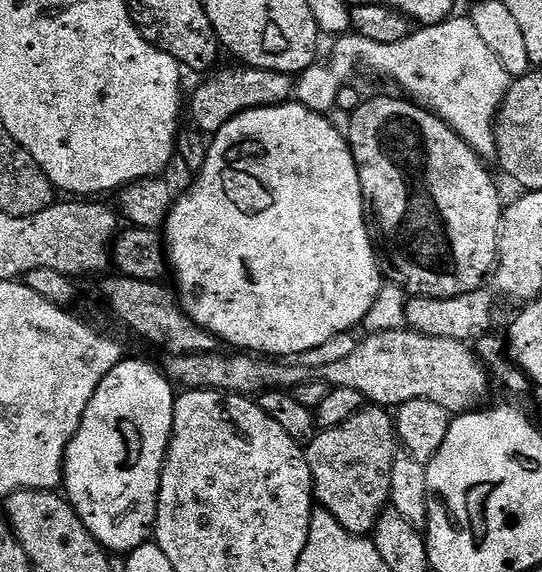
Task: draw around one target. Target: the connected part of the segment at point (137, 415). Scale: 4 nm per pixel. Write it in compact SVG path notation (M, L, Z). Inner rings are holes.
M124 358L120 360L117 366L113 366L113 370L109 370L109 374L105 374L105 378L101 382L101 386L97 386L93 398L89 398L89 406L85 410L81 426L77 430L75 437L69 442L67 453L63 459L62 487L64 489L67 488L65 498L75 507L75 512L81 518L81 522L85 522L89 534L93 534L93 538L97 538L97 542L103 545L108 553L116 554L115 552L123 552L122 554L129 554L134 548L140 548L142 544L146 544L152 539L155 515L157 514L157 506L159 505L159 483L161 482L161 474L163 473L163 463L167 457L167 447L171 445L176 395L176 385L172 383L166 371L160 365L158 368L157 365L150 364L147 360L130 360L130 358Z

